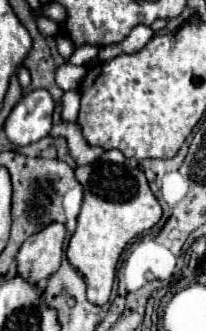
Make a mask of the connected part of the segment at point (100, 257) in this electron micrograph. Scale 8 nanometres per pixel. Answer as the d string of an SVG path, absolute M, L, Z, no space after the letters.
M118 149L104 151L94 163L76 167L76 179L84 187L84 203L66 257L84 277L88 285L88 301L104 305L110 299L116 265L124 247L130 239L152 229L160 221L162 207L152 195L146 175L140 171L136 159L126 159Z

